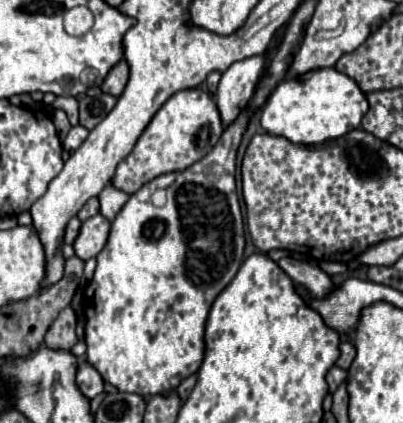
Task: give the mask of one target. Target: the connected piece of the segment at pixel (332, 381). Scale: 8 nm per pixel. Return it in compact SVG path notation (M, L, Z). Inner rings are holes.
M333 366L329 372L327 372L327 384L329 384L329 392L333 394L337 390L337 386L347 378L347 372L341 370L339 366Z

